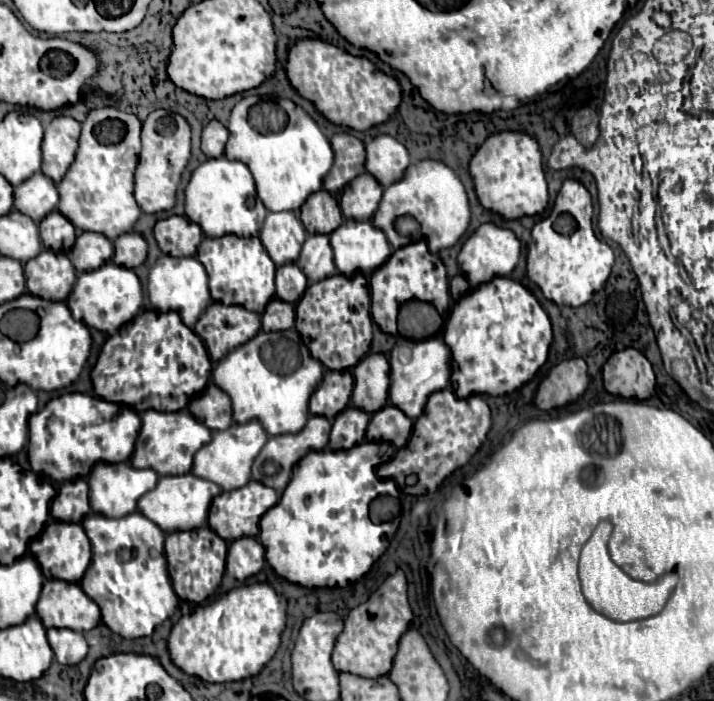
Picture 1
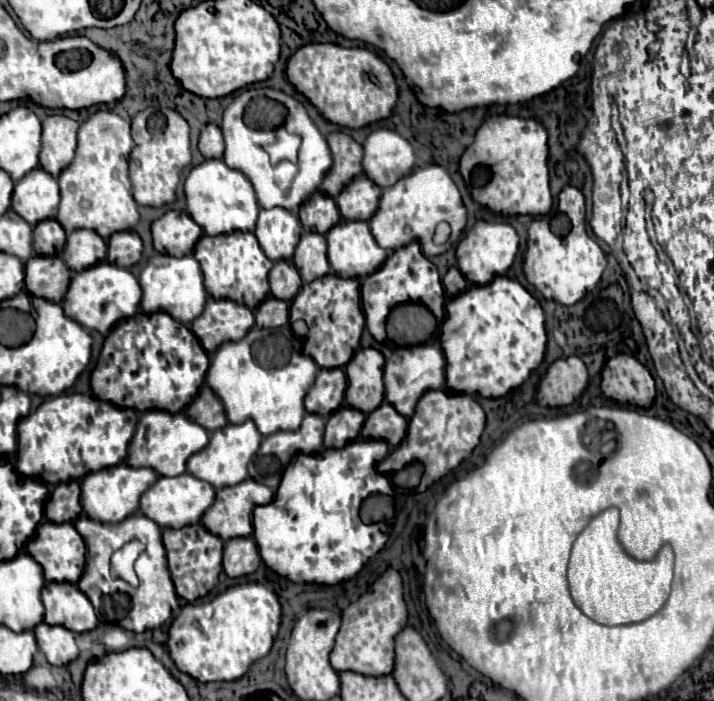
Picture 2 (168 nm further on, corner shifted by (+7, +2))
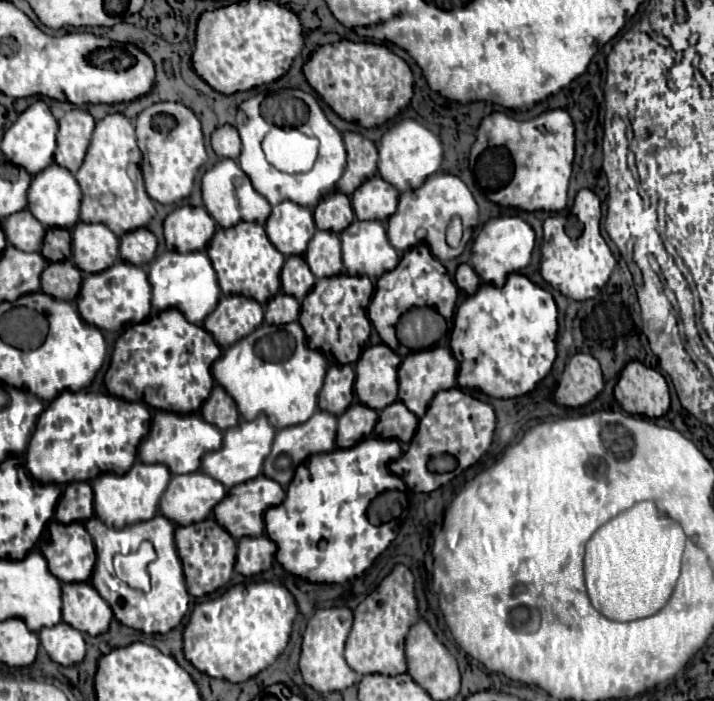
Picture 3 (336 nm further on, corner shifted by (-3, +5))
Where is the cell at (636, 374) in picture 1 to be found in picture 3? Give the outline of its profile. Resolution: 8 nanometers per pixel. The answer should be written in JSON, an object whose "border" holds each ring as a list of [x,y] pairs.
{"border":[[[634,360],[624,366],[614,386],[614,396],[628,414],[658,418],[668,412],[670,392],[664,376]]]}

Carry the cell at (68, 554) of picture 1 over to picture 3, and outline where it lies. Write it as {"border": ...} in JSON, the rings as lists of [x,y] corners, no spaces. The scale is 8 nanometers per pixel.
{"border":[[[52,522],[50,540],[42,544],[50,572],[62,582],[86,582],[92,576],[96,552],[84,524]]]}

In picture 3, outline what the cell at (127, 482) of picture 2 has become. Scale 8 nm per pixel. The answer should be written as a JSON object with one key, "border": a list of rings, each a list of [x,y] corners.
{"border":[[[136,462],[126,474],[102,474],[96,480],[92,480],[94,488],[94,514],[96,518],[102,518],[106,526],[122,528],[130,522],[142,522],[146,518],[154,518],[158,512],[158,498],[166,490],[170,482],[170,470],[166,466],[150,466]]]}

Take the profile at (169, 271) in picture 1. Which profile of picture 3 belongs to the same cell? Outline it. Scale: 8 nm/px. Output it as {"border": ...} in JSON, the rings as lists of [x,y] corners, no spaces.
{"border":[[[168,250],[152,260],[148,270],[150,286],[152,286],[152,308],[154,310],[180,310],[188,322],[202,324],[206,314],[214,310],[220,298],[220,286],[214,268],[210,266],[210,258],[204,252],[180,254],[176,250]]]}

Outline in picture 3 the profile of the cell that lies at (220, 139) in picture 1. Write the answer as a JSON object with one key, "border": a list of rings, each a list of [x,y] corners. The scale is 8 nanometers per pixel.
{"border":[[[224,124],[224,126],[216,128],[210,144],[212,144],[212,150],[222,158],[236,160],[240,156],[240,146],[242,146],[240,136],[238,136],[236,128],[230,126],[230,124]]]}

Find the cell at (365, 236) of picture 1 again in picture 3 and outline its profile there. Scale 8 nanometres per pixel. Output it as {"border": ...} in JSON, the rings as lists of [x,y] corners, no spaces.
{"border":[[[354,220],[342,234],[342,258],[350,276],[368,276],[372,280],[398,266],[398,252],[390,246],[380,222]]]}

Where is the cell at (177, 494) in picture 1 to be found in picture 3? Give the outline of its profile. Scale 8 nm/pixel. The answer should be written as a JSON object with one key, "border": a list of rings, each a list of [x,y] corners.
{"border":[[[204,472],[172,476],[160,498],[160,514],[174,524],[188,526],[206,520],[214,506],[226,496],[226,488]]]}

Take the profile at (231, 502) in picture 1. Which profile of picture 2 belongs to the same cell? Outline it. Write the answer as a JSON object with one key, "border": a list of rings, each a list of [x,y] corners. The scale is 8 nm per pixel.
{"border":[[[244,479],[238,485],[216,491],[216,501],[202,515],[202,523],[210,533],[216,533],[224,541],[234,537],[250,537],[252,509],[272,501],[274,493],[254,481]]]}

